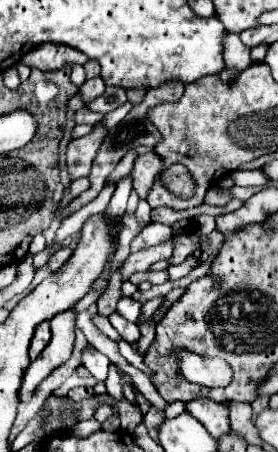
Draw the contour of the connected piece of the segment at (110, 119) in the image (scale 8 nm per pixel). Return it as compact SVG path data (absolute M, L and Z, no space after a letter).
M126 102L126 104L122 104L120 108L116 108L116 110L112 110L110 114L106 114L102 122L106 124L106 128L108 128L108 130L112 130L118 122L122 122L122 120L124 120L124 116L126 116L130 110L132 110L132 104L130 104L130 102Z

